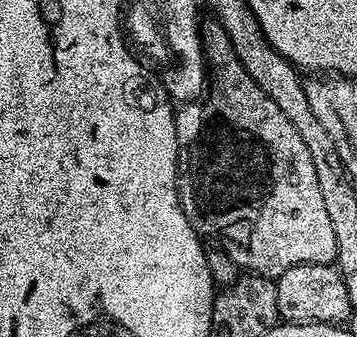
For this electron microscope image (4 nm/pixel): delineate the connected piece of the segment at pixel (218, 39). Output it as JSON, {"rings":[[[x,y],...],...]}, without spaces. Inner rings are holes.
{"rings":[[[208,20],[200,27],[200,43],[204,46],[204,61],[209,67],[216,69],[216,79],[211,79],[210,89],[199,100],[185,102],[175,111],[176,135],[178,136],[178,164],[176,165],[176,191],[182,212],[186,220],[196,229],[197,234],[207,236],[213,234],[220,238],[219,245],[230,256],[230,260],[239,267],[241,271],[260,274],[263,278],[277,279],[282,272],[294,268],[298,264],[322,264],[331,266],[336,261],[338,244],[334,240],[334,228],[330,225],[330,212],[326,212],[326,204],[322,201],[322,192],[318,188],[318,176],[314,172],[314,160],[310,156],[310,148],[298,136],[298,128],[290,124],[290,119],[262,92],[262,88],[242,68],[242,64],[236,59],[234,48],[230,44],[230,36],[226,36],[226,28],[215,20]]]}

